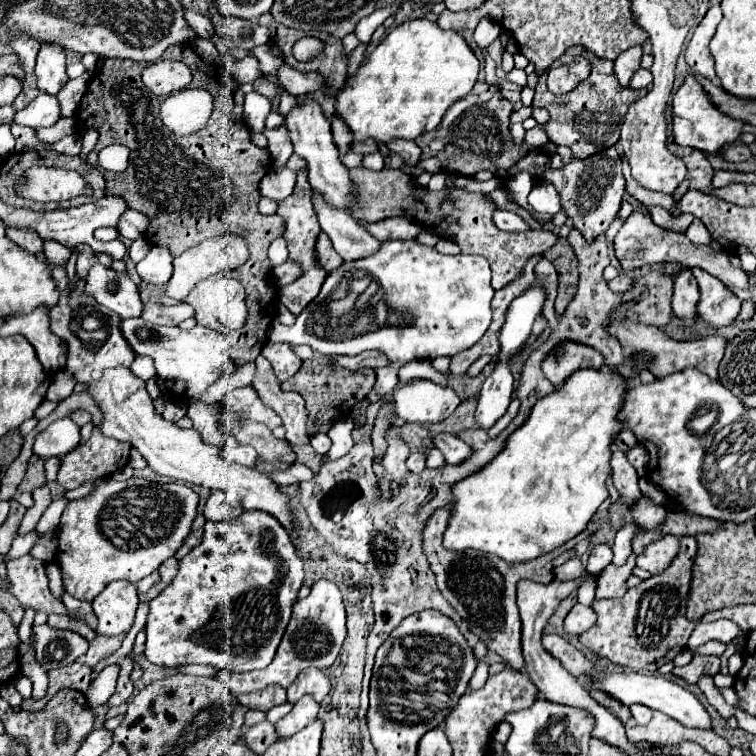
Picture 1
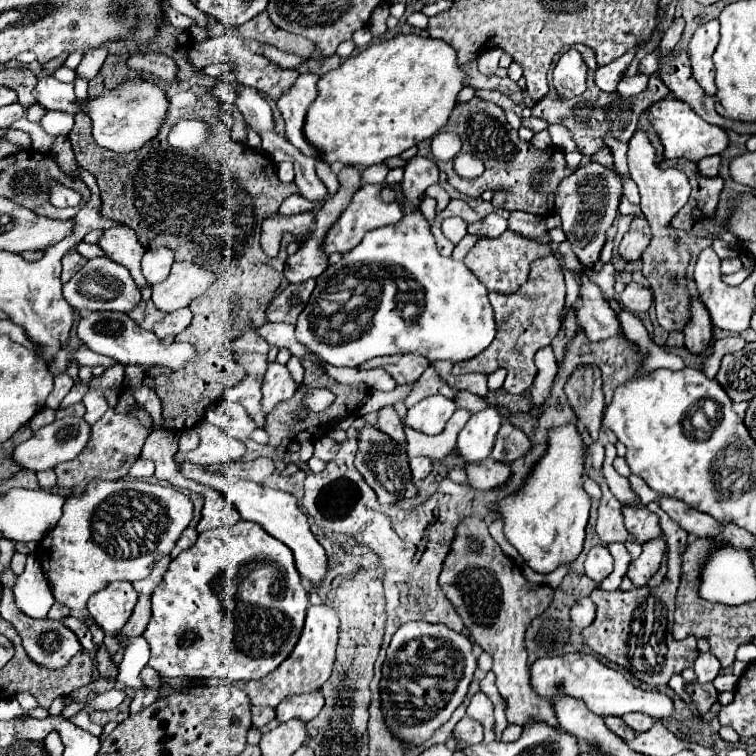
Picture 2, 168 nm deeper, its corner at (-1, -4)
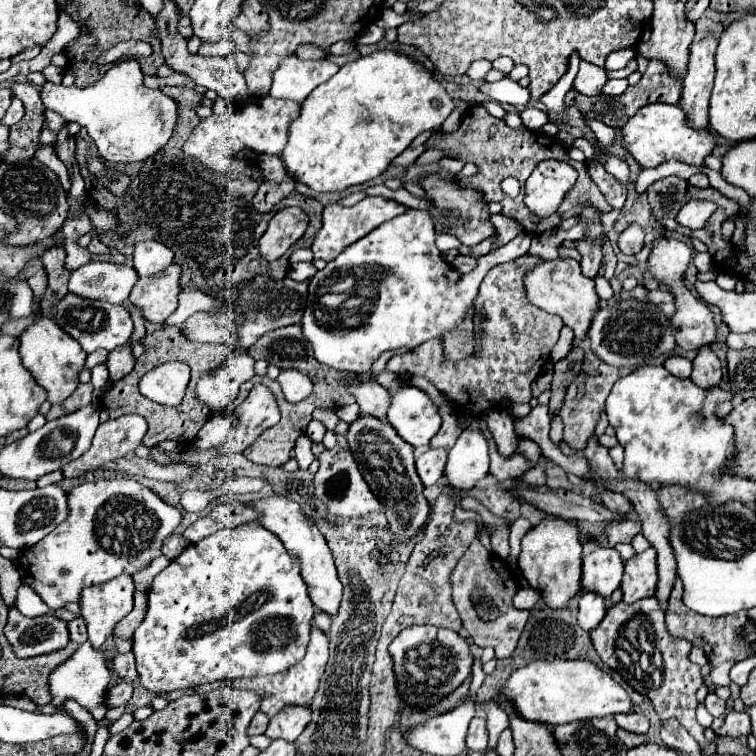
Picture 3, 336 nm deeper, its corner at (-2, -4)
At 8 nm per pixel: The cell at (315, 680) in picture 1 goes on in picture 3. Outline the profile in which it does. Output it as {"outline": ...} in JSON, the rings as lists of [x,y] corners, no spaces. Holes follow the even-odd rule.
{"outline":[[[291,705],[291,707],[285,707],[281,713],[277,713],[275,717],[271,717],[265,735],[269,739],[285,739],[285,741],[293,743],[303,733],[303,729],[307,727],[309,721],[311,721],[309,707]]]}

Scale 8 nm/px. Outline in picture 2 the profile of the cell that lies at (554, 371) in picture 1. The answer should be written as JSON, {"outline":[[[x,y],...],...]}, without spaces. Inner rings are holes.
{"outline":[[[580,365],[566,381],[564,393],[578,415],[578,425],[584,425],[588,435],[596,441],[604,417],[602,371],[596,365]]]}

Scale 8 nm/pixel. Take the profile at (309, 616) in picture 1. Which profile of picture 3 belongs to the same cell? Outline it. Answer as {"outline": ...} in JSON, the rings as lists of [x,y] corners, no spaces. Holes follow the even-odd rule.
{"outline":[[[311,629],[311,641],[307,645],[307,655],[293,665],[291,669],[285,669],[283,673],[277,673],[275,677],[253,677],[253,679],[237,679],[233,681],[235,687],[241,689],[253,689],[261,695],[261,711],[267,713],[269,717],[273,717],[275,713],[279,713],[283,707],[287,705],[309,705],[315,689],[319,687],[319,681],[323,677],[325,671],[325,663],[329,657],[329,639],[325,633],[321,633],[319,629]]]}

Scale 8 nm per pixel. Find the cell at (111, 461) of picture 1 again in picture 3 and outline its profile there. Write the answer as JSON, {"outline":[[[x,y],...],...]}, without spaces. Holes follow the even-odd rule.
{"outline":[[[123,415],[115,421],[105,421],[99,425],[91,449],[79,459],[67,463],[61,471],[65,477],[79,477],[107,461],[115,461],[119,457],[133,459],[133,449],[141,445],[145,433],[147,421],[139,415]]]}

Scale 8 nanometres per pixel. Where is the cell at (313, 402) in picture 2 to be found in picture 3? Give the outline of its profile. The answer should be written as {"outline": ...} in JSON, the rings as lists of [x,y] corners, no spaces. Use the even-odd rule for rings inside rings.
{"outline":[[[281,371],[279,375],[279,385],[283,389],[283,395],[287,401],[291,403],[297,403],[301,399],[305,399],[311,391],[313,391],[313,383],[307,375],[299,373],[299,371]]]}

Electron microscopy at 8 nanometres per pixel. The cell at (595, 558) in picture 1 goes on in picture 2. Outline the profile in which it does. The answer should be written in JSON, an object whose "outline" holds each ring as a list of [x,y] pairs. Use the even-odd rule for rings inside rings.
{"outline":[[[596,545],[590,549],[588,557],[586,557],[586,575],[590,579],[594,579],[596,583],[600,583],[604,577],[608,577],[612,573],[612,555],[608,551],[608,547]]]}

